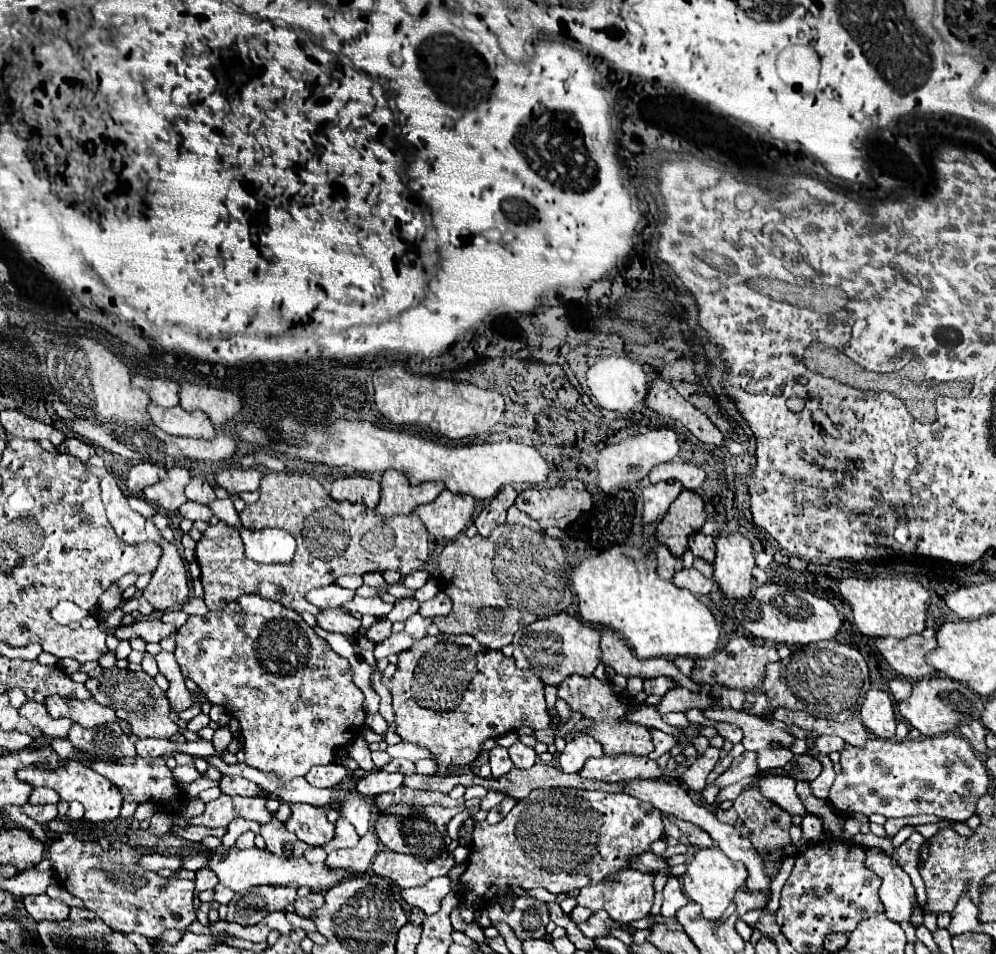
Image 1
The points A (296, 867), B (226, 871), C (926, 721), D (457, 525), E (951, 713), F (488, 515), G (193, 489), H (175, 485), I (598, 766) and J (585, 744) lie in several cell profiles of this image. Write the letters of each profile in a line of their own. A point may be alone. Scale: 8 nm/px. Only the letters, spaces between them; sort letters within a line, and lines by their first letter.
A B
C E
D
F
G
H
I
J

